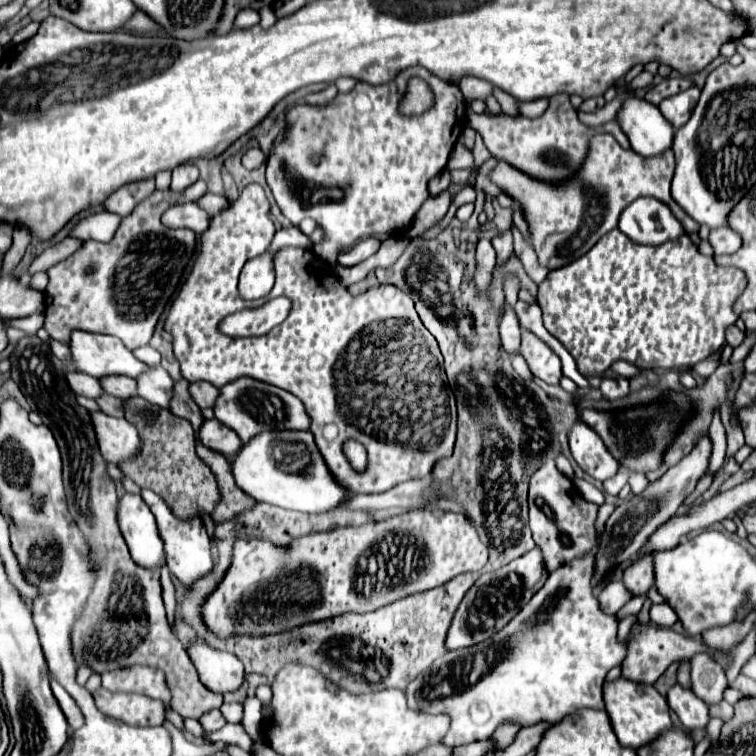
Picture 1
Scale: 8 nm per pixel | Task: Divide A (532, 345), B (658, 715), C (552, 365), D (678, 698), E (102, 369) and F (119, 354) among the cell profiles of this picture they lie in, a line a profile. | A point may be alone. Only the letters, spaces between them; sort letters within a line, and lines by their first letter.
A C
B
D
E F

